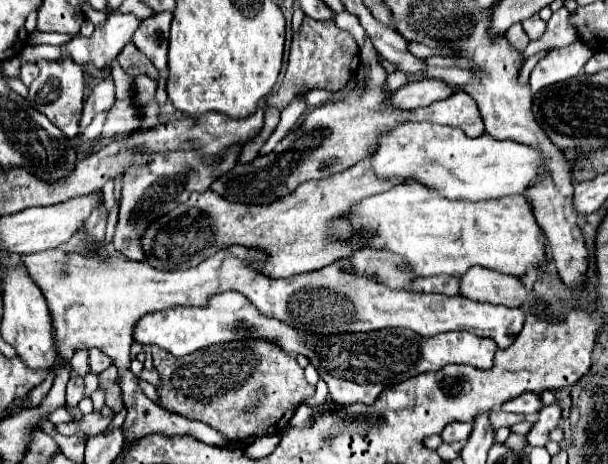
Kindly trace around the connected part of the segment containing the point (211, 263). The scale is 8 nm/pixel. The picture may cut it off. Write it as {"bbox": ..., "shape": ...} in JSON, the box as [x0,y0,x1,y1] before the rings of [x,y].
{"bbox":[22,246,524,446],"shape":[[[230,246],[214,254],[212,258],[204,260],[196,268],[188,270],[176,270],[176,272],[166,272],[150,266],[148,262],[132,262],[126,260],[118,254],[98,254],[92,258],[84,258],[80,254],[66,254],[62,250],[46,250],[46,252],[36,252],[22,256],[30,278],[40,286],[42,294],[48,300],[48,308],[52,314],[52,324],[54,324],[54,340],[56,340],[56,350],[58,358],[72,358],[72,352],[76,348],[90,350],[90,348],[100,348],[108,358],[118,368],[118,384],[122,388],[124,404],[126,404],[126,420],[122,426],[126,444],[132,444],[148,434],[164,434],[164,436],[176,436],[176,434],[192,434],[204,444],[214,444],[214,446],[232,446],[236,442],[224,438],[220,432],[208,428],[204,422],[188,420],[184,416],[172,414],[164,410],[162,406],[154,404],[152,400],[146,398],[142,392],[138,378],[130,372],[130,346],[134,342],[132,330],[136,328],[136,322],[150,312],[158,310],[168,310],[174,306],[208,306],[208,298],[212,294],[220,292],[240,292],[244,294],[260,312],[268,314],[270,318],[278,318],[282,322],[288,322],[290,326],[306,332],[320,332],[320,334],[336,334],[336,332],[372,332],[372,330],[382,330],[382,328],[410,328],[420,336],[434,336],[440,332],[448,330],[466,330],[476,336],[492,338],[500,350],[508,348],[516,336],[522,330],[524,324],[524,308],[508,308],[508,306],[496,306],[496,304],[484,304],[484,302],[474,302],[464,296],[454,296],[448,298],[444,294],[422,294],[422,292],[400,292],[400,290],[390,290],[388,286],[376,282],[374,278],[360,276],[348,258],[340,258],[332,262],[330,266],[316,270],[316,272],[306,272],[306,274],[296,274],[286,280],[276,280],[270,278],[256,268],[250,266],[250,262],[262,260],[266,254],[262,250],[248,250],[244,246]]]}

